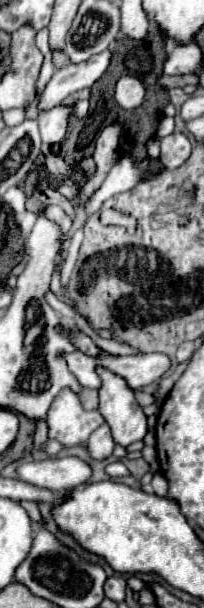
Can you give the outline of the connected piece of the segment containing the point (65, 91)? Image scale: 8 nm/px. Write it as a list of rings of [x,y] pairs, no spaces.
[[[106,48],[106,52],[100,52],[82,64],[70,64],[66,68],[56,70],[46,90],[38,98],[38,106],[36,106],[38,112],[58,106],[68,94],[76,90],[90,88],[106,72],[106,68],[110,66],[110,58],[112,58],[112,50]]]

